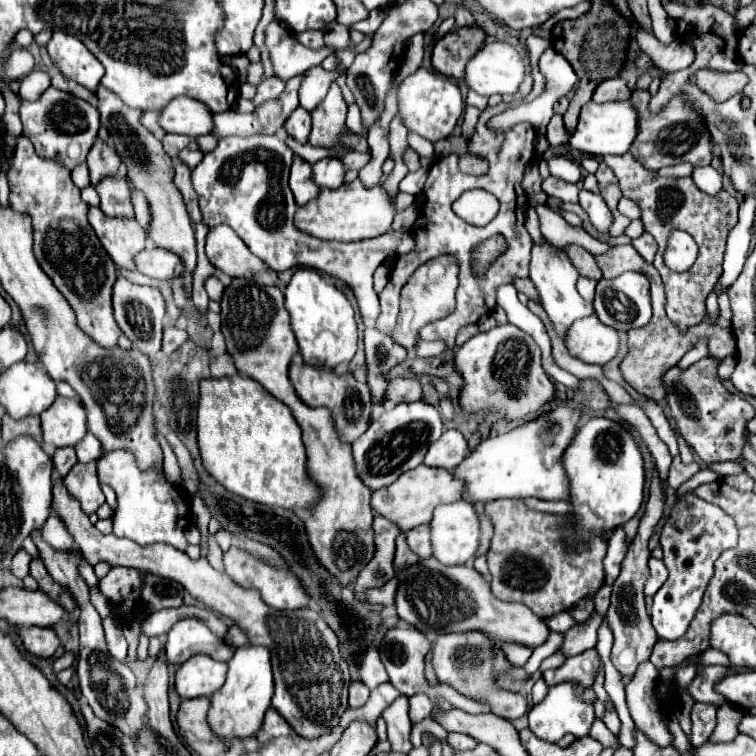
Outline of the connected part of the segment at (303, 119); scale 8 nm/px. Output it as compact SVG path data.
M297 107L297 109L289 115L289 121L285 121L283 127L287 129L287 133L289 133L291 137L295 137L295 139L299 139L299 141L305 143L309 131L311 131L311 115L309 115L309 111Z

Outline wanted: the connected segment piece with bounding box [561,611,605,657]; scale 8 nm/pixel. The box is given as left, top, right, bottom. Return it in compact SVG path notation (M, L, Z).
M593 611L587 621L575 623L565 633L565 641L561 645L563 653L567 657L571 657L571 655L579 655L579 653L595 647L597 645L597 629L601 627L603 621L605 621L605 615L599 615L597 611Z

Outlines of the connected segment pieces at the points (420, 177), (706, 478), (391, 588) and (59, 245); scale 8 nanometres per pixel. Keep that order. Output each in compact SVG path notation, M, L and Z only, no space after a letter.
M423 167L415 173L407 173L407 177L399 183L399 191L417 195L417 193L421 193L421 189L425 185L425 179L427 179L427 171L423 171Z
M709 469L700 470L691 479L683 483L683 485L679 487L676 493L685 494L687 493L687 491L694 490L703 483L710 483L713 481L717 481L718 479L719 479L719 475L717 473Z
M393 577L391 581L387 581L381 589L369 589L367 591L367 599L369 603L379 603L379 605L393 605L395 603L395 593L397 593L397 577Z
M19 135L9 161L7 181L11 189L11 207L31 217L33 253L41 269L67 297L79 327L103 347L117 345L121 329L113 319L111 307L111 287L115 283L111 281L111 257L105 253L87 221L89 205L81 199L81 191L71 181L71 171L55 161L39 157L33 151L33 143Z

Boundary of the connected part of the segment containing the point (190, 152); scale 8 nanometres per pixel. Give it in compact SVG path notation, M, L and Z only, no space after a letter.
M195 143L185 147L183 151L179 151L179 161L183 161L189 169L195 169L195 165L199 165L201 159L203 159L203 153L199 151L199 147Z

